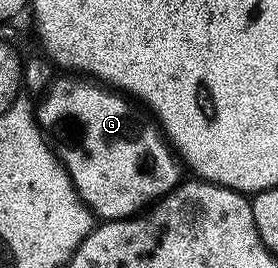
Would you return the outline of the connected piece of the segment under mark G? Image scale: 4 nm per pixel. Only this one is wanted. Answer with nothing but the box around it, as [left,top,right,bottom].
[36,75,182,221]

